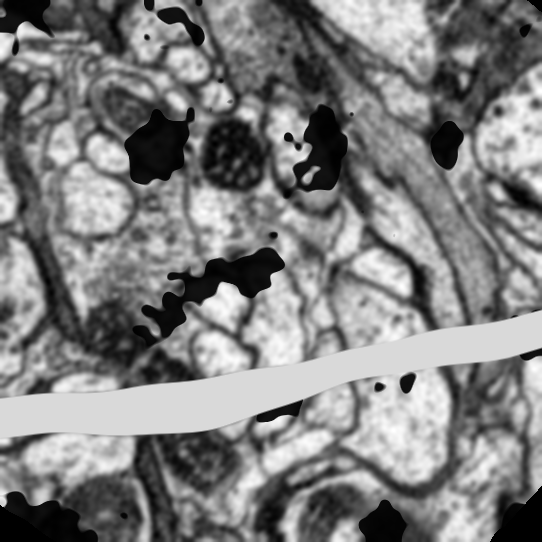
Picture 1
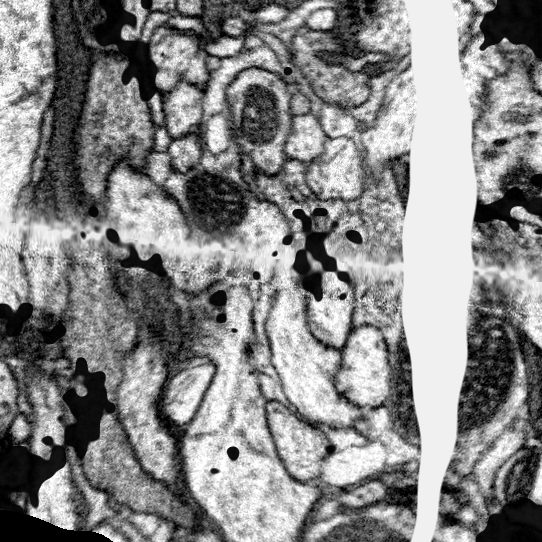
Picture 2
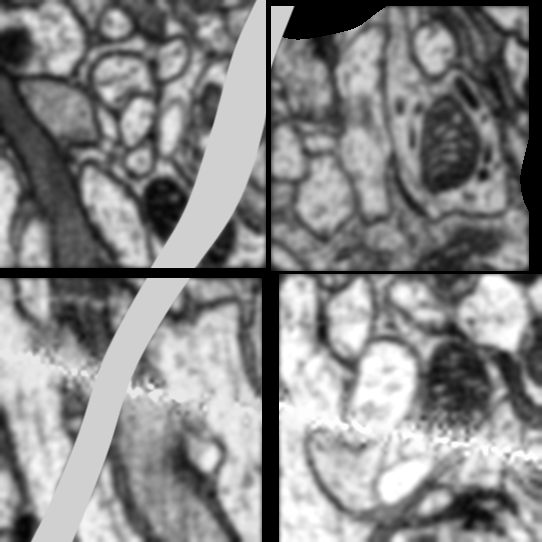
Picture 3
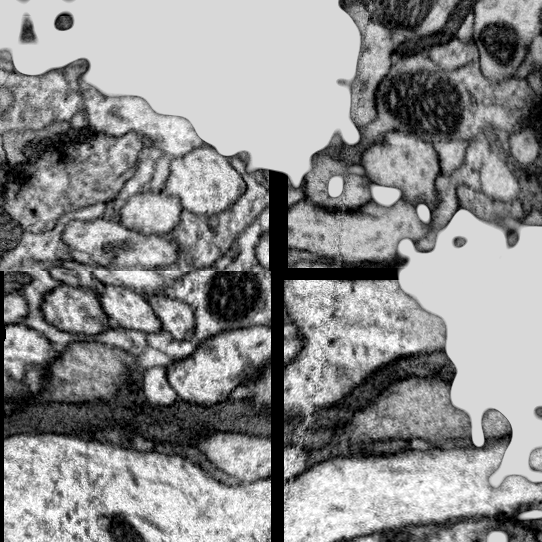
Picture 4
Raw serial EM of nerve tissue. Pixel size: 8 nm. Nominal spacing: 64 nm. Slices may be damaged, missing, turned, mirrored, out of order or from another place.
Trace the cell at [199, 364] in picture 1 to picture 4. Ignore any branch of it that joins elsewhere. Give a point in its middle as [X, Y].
[403, 163]

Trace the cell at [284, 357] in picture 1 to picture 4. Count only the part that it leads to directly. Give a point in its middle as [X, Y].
[362, 237]

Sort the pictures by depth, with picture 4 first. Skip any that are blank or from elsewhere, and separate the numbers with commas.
4, 3, 2, 1

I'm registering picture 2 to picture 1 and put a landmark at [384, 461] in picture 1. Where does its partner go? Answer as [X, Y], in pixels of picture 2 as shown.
[288, 525]

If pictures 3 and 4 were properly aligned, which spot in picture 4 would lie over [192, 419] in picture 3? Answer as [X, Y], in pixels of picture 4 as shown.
[426, 363]

